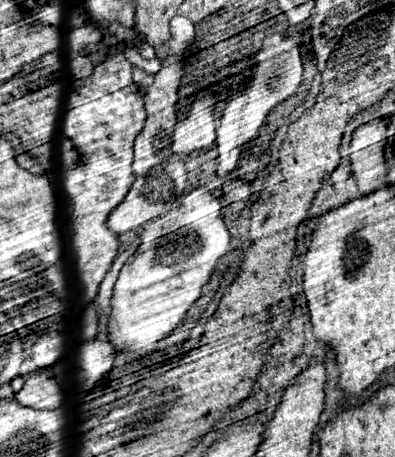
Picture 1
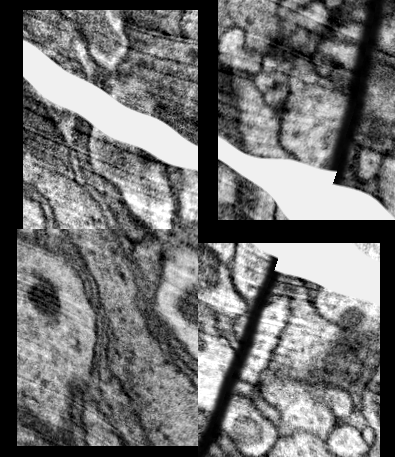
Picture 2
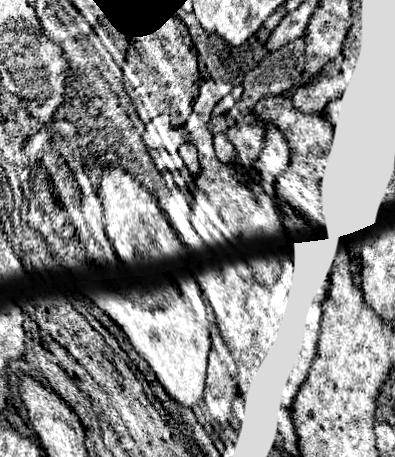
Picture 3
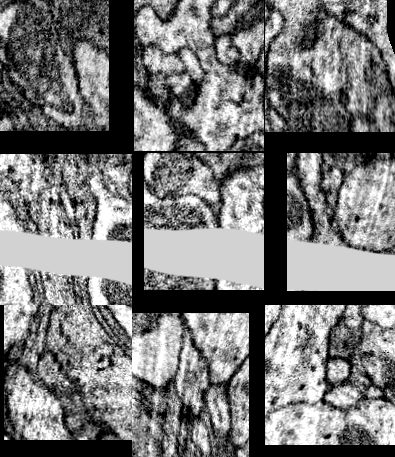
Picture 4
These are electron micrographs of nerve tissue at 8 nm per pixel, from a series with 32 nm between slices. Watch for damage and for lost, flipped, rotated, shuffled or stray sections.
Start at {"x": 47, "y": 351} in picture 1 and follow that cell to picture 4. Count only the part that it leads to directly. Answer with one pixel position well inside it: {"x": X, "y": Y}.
{"x": 338, "y": 369}

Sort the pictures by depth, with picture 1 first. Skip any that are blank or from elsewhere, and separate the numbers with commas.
1, 2, 3, 4

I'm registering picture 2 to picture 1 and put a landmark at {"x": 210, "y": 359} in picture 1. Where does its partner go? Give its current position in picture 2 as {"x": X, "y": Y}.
{"x": 189, "y": 406}

